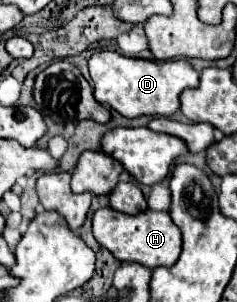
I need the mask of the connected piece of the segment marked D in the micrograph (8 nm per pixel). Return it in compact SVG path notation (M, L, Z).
M101 50L89 58L89 72L95 88L95 100L101 104L109 104L125 118L137 118L143 114L149 116L171 116L179 108L179 94L185 88L195 88L199 84L199 74L189 66L185 60L141 60L141 58L127 58L123 54Z

